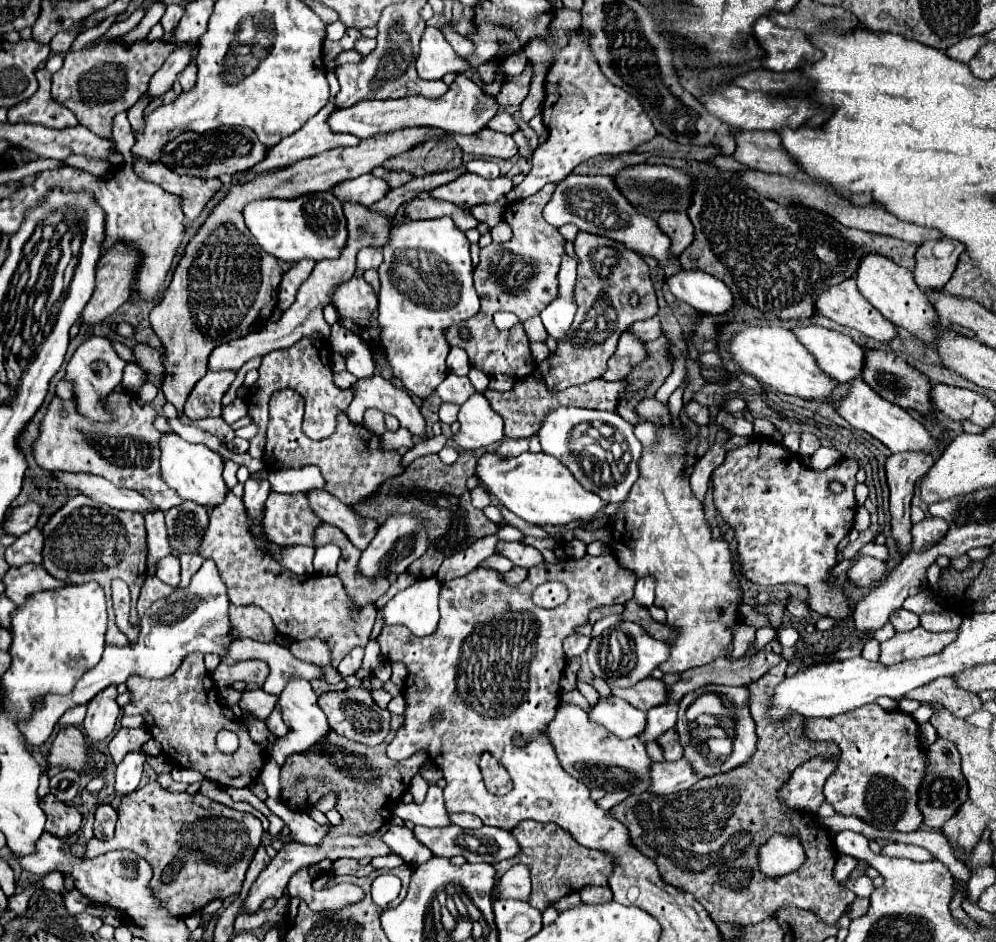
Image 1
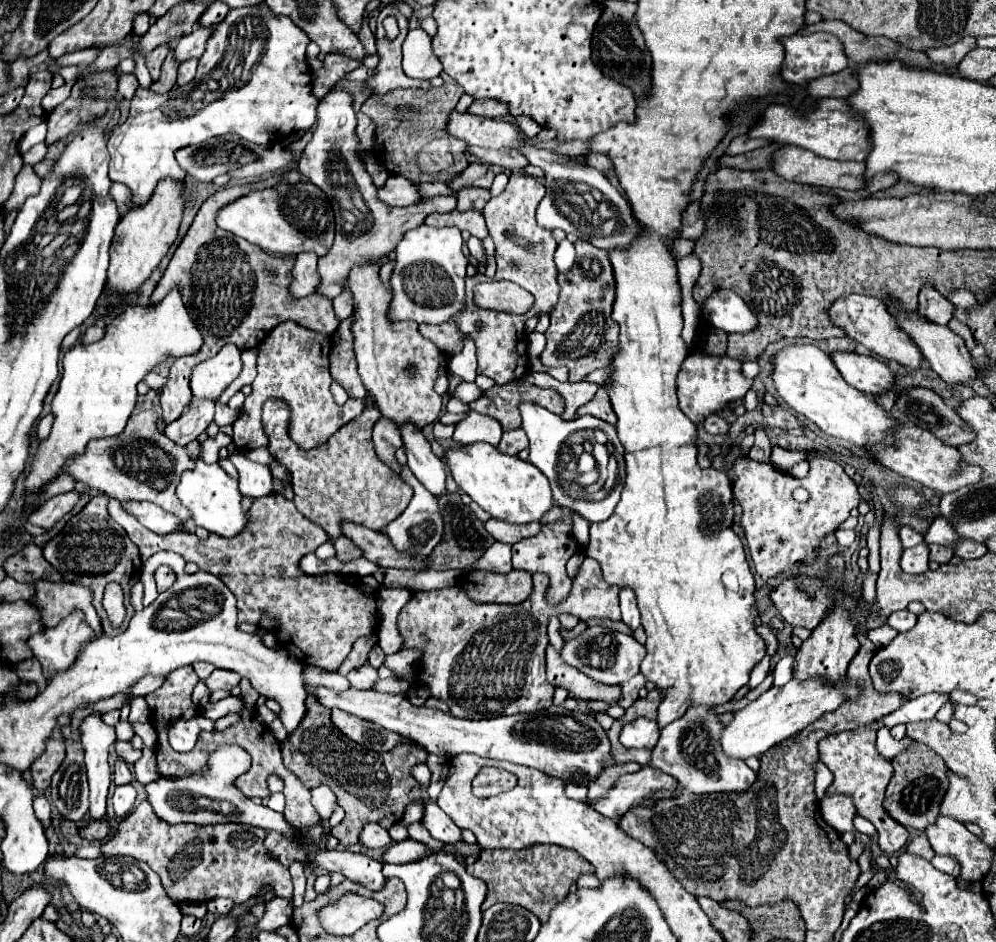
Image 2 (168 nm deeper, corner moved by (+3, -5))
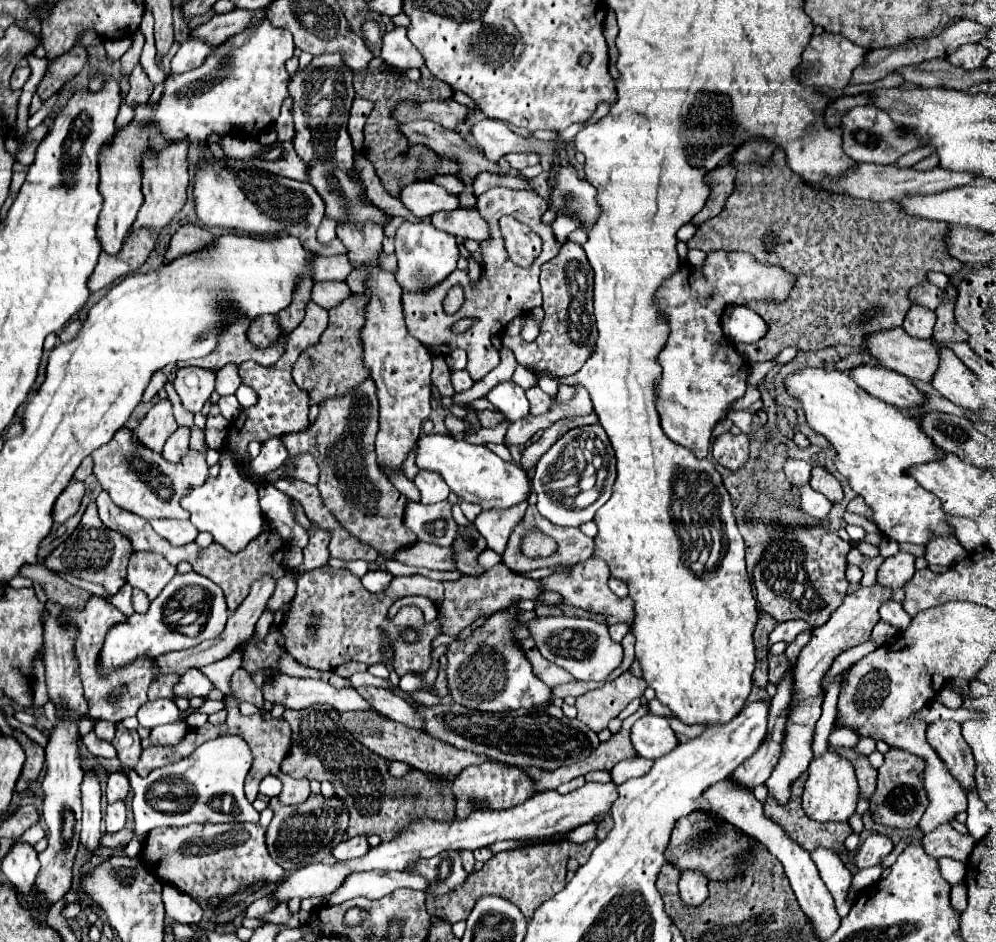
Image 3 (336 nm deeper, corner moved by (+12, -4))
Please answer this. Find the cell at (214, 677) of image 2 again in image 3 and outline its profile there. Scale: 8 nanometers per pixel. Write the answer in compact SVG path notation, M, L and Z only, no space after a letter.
M188 670L186 674L182 674L174 690L176 690L176 696L194 698L194 696L208 696L212 688L214 684L200 670Z

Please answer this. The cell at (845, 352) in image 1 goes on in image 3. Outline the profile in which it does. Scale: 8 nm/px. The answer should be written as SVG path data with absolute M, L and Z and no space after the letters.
M864 364L864 366L852 368L848 374L868 394L896 408L908 408L924 402L924 396L916 390L912 380L906 376L900 376L894 370Z

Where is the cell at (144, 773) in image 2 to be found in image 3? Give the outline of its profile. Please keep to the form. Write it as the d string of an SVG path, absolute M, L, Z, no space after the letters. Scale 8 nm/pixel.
M118 724L116 726L116 736L114 736L112 744L118 750L120 762L126 764L130 770L134 770L134 766L140 760L140 755L142 754L138 732L136 730L128 730L122 724Z

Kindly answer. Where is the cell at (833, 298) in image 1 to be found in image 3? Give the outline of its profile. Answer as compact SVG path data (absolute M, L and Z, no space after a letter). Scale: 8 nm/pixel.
M904 328L872 332L864 340L866 340L866 350L880 362L880 366L890 368L890 370L894 370L898 374L904 374L908 378L930 382L932 376L934 376L934 372L936 372L936 368L938 368L938 350L936 350L936 344L932 340L912 338Z

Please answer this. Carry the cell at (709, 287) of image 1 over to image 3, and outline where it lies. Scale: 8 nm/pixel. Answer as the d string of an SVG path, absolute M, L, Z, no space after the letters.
M726 306L722 314L724 336L734 344L750 344L766 334L766 322L746 306Z

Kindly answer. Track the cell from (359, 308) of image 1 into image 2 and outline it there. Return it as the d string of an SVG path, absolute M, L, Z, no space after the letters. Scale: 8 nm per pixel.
M379 263L353 267L349 273L349 287L355 297L357 323L353 323L353 335L359 375L367 391L375 397L381 415L397 427L413 423L417 429L423 429L435 423L441 415L441 397L433 389L437 371L443 363L441 351L419 335L417 323L389 321L393 289L379 279Z

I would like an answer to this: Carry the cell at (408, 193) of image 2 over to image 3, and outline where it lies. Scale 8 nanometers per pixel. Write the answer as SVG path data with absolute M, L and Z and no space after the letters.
M410 182L398 194L398 200L416 216L428 218L438 210L458 208L458 198L432 182Z

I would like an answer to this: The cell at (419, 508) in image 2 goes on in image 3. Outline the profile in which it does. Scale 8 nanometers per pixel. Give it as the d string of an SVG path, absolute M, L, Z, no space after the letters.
M448 500L436 504L408 502L404 508L404 526L416 534L420 542L430 542L436 546L452 546L458 524L452 520Z

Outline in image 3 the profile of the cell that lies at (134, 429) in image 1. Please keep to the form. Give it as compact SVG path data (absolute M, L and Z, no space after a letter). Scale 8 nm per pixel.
M120 428L108 444L94 450L90 456L94 460L94 476L100 482L100 486L110 494L112 502L122 510L134 512L146 520L150 518L186 520L188 512L180 508L180 498L188 492L188 488L200 486L208 478L206 452L190 448L180 462L170 464L164 462L162 454L156 454L154 450L138 442L130 428Z

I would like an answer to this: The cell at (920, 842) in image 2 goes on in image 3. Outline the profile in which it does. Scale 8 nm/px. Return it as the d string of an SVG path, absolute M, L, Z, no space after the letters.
M940 826L934 832L922 836L922 848L934 856L950 856L956 860L966 862L970 858L970 852L974 848L976 840L970 834L958 834L952 826Z

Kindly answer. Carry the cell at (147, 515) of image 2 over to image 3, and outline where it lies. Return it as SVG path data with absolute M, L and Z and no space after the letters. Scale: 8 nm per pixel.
M154 518L150 522L150 526L154 528L156 534L170 540L174 546L184 546L198 536L198 530L192 526L190 520L162 520L162 518L158 520L158 518Z

